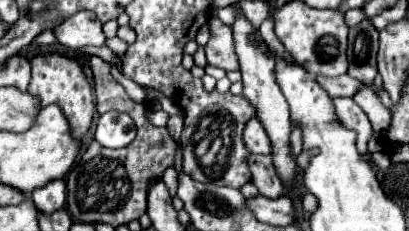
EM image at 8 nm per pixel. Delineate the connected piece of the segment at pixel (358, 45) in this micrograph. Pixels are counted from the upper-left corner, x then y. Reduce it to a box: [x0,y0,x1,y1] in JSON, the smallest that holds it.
[348,19,378,87]

